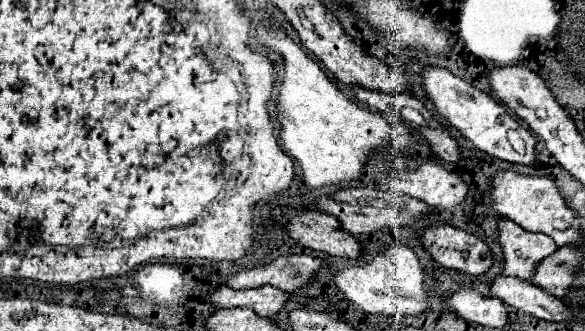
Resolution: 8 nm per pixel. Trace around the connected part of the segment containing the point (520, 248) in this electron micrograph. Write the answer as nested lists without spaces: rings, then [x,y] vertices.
[[[498,218],[498,244],[502,248],[502,268],[508,276],[532,278],[536,264],[556,250],[554,240],[540,232],[526,232],[510,218]]]

